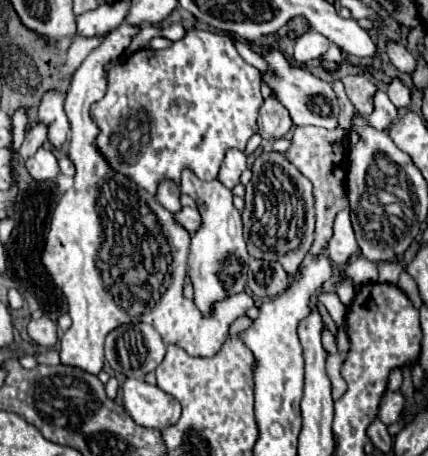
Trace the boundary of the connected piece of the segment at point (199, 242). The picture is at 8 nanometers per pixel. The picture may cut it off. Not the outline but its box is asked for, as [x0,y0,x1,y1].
[180,170,250,316]

